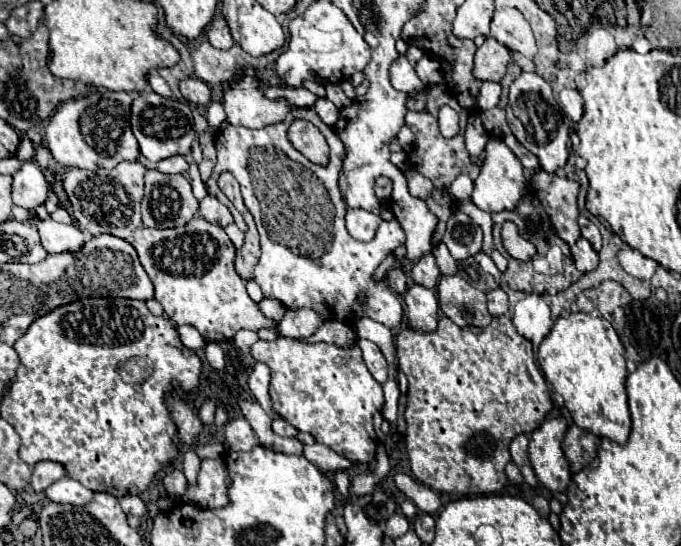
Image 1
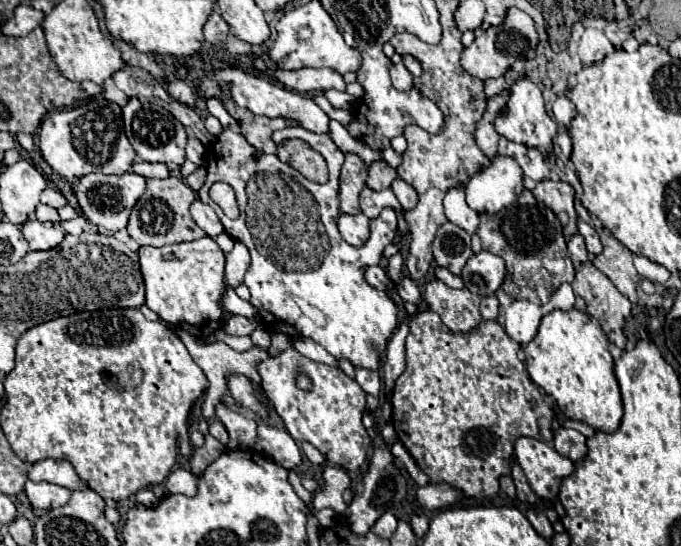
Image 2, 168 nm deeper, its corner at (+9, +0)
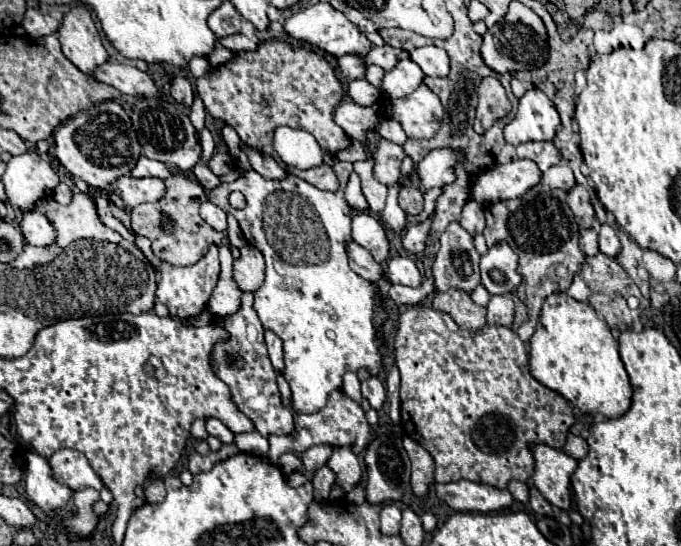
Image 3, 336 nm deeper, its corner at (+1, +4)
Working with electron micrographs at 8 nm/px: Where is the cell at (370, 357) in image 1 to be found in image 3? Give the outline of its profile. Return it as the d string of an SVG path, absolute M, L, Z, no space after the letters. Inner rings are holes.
M370 377L370 379L366 379L362 383L362 397L368 399L372 409L376 409L376 411L382 409L384 401L386 401L386 391L384 391L384 387L382 387L378 377Z

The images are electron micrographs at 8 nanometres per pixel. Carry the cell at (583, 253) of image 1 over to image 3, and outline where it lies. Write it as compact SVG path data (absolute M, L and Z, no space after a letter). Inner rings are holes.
M586 229L580 235L580 249L584 255L596 255L598 253L598 233L596 229Z

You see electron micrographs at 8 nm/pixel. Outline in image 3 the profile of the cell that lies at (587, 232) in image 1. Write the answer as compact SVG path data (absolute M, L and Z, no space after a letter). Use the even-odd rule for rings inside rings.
M598 225L598 243L600 251L608 257L616 257L620 251L620 241L610 225Z

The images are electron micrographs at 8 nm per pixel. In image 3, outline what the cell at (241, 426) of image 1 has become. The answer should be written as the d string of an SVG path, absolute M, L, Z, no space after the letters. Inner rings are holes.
M208 419L206 421L206 431L214 437L218 437L220 441L222 439L234 439L234 433L220 421L220 419Z

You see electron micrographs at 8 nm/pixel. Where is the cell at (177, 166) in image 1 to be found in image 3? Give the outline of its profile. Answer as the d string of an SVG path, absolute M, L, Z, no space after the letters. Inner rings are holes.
M144 155L138 159L136 167L132 169L132 177L158 177L158 179L166 179L170 175L172 173L170 173L170 169L164 163L152 161L152 159L144 157Z

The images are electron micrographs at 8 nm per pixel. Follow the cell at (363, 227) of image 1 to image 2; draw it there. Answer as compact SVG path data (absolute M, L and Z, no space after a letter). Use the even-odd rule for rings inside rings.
M342 213L340 219L338 219L338 229L340 229L340 235L344 237L346 243L350 243L354 247L360 247L370 237L368 223L370 223L370 219L366 215L362 215L362 213L358 213L358 215Z

